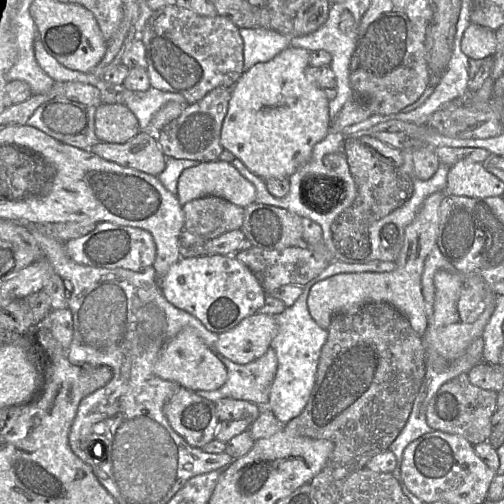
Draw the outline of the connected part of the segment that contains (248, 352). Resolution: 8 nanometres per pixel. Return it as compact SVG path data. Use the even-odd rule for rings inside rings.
M255 313L219 334L216 349L236 364L249 364L267 352L277 332L275 316Z

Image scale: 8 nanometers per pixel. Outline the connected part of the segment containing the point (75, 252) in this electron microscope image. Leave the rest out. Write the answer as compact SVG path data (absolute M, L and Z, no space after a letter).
M113 222L97 223L88 234L69 240L64 245L67 255L76 263L96 268L123 268L142 272L153 266L156 258L156 245L147 230L122 226Z

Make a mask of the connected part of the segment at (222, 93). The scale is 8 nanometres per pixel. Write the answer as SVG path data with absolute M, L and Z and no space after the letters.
M217 87L198 102L187 104L179 117L164 126L156 138L166 158L208 162L218 160L224 148L221 145L221 130L227 114L231 88Z

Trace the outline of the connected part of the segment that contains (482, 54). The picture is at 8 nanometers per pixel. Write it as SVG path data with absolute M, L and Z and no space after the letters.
M471 23L464 31L461 50L471 60L480 60L493 56L496 51L494 31Z

